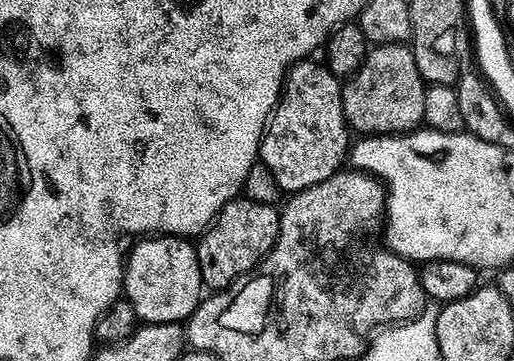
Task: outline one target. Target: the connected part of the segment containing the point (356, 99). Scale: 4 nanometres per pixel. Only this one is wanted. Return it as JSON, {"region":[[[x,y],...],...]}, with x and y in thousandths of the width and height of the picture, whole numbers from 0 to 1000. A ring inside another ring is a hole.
{"region":[[[728,125],[691,202],[669,219],[663,299],[681,363],[702,377],[763,377],[802,366],[827,321],[831,230],[807,188],[807,155],[794,125]]]}

